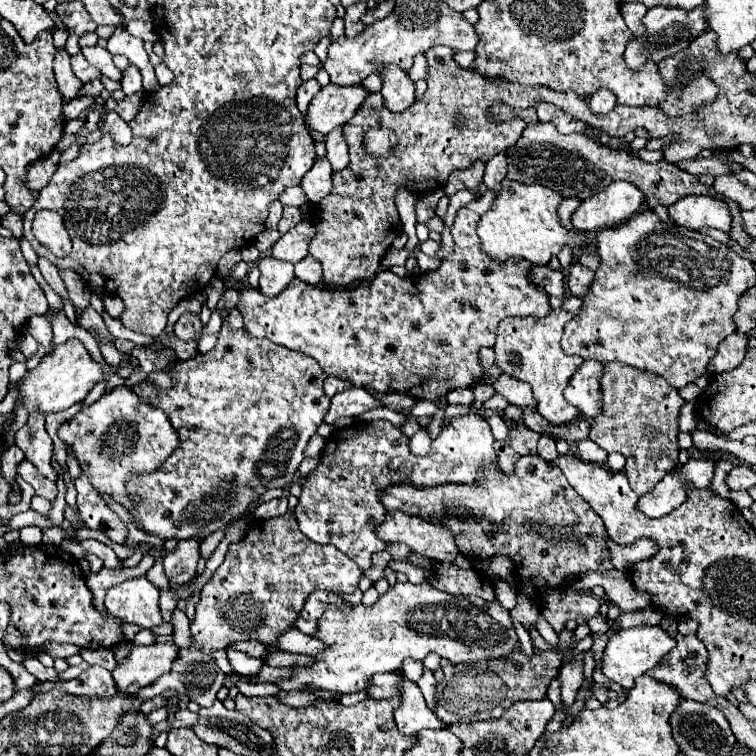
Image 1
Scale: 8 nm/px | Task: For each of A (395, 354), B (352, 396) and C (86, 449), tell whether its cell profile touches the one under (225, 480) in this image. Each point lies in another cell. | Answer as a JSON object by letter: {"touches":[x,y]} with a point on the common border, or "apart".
{"A":{"touches":[279,344]},"B":{"touches":[327,410]},"C":{"touches":[167,456]}}

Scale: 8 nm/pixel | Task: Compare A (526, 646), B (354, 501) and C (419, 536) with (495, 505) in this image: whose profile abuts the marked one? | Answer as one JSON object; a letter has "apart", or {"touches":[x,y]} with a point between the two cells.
{"A":{"touches":[520,624]},"B":{"touches":[434,484]},"C":{"touches":[430,522]}}

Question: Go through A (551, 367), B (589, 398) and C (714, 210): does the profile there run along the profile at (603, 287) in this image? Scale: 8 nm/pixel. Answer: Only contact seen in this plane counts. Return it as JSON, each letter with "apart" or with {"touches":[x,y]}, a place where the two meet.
{"A":{"touches":[562,334]},"B":{"touches":[594,359]},"C":{"touches":[686,227]}}

